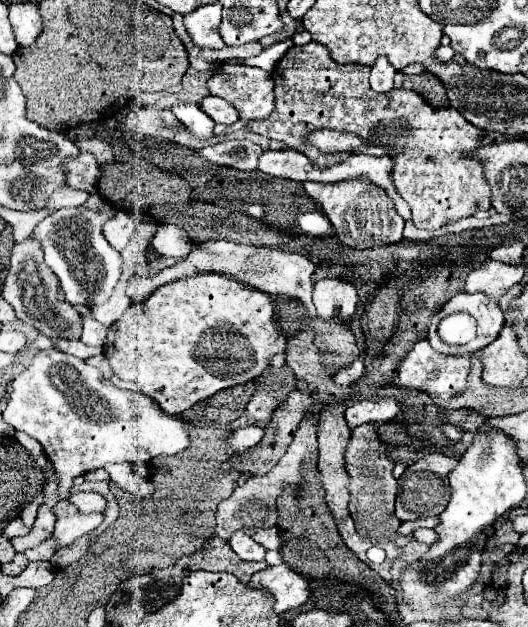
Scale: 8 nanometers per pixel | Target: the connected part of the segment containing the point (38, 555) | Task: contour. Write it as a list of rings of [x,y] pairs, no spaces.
[[[47,536],[41,544],[37,544],[35,548],[29,548],[29,550],[25,552],[27,560],[31,560],[31,562],[51,560],[53,554],[55,554],[55,538],[53,538],[53,536]]]

